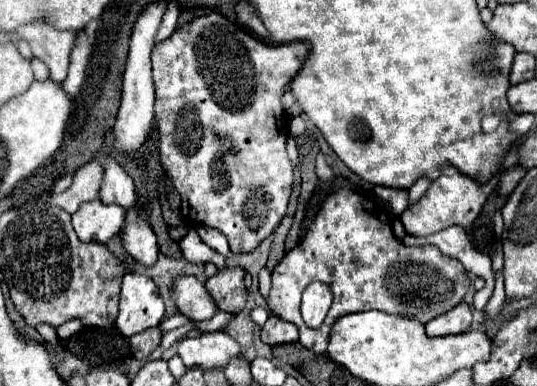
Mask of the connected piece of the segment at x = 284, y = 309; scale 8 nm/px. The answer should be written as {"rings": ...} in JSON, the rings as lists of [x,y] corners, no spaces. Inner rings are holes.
{"rings":[[[339,189],[335,193],[329,193],[321,209],[315,217],[315,221],[309,225],[303,241],[285,253],[285,257],[277,263],[273,269],[273,283],[271,291],[267,295],[267,307],[271,313],[275,313],[279,319],[289,321],[299,327],[299,343],[305,349],[311,349],[315,353],[325,353],[329,343],[329,333],[335,323],[335,319],[357,313],[357,311],[371,311],[379,309],[393,315],[405,315],[409,319],[417,319],[421,323],[431,321],[433,317],[447,313],[455,305],[459,305],[469,289],[469,277],[465,267],[459,259],[443,255],[435,245],[425,247],[407,247],[403,245],[391,231],[389,221],[385,219],[385,211],[377,207],[371,199],[351,189]],[[311,281],[323,281],[333,291],[333,305],[319,329],[309,329],[301,319],[301,293]]]}

